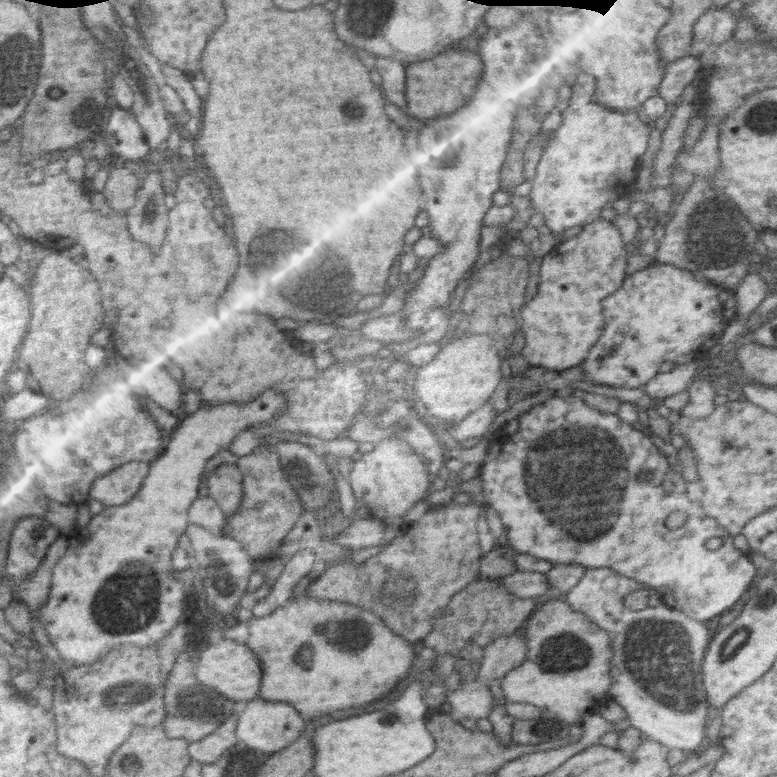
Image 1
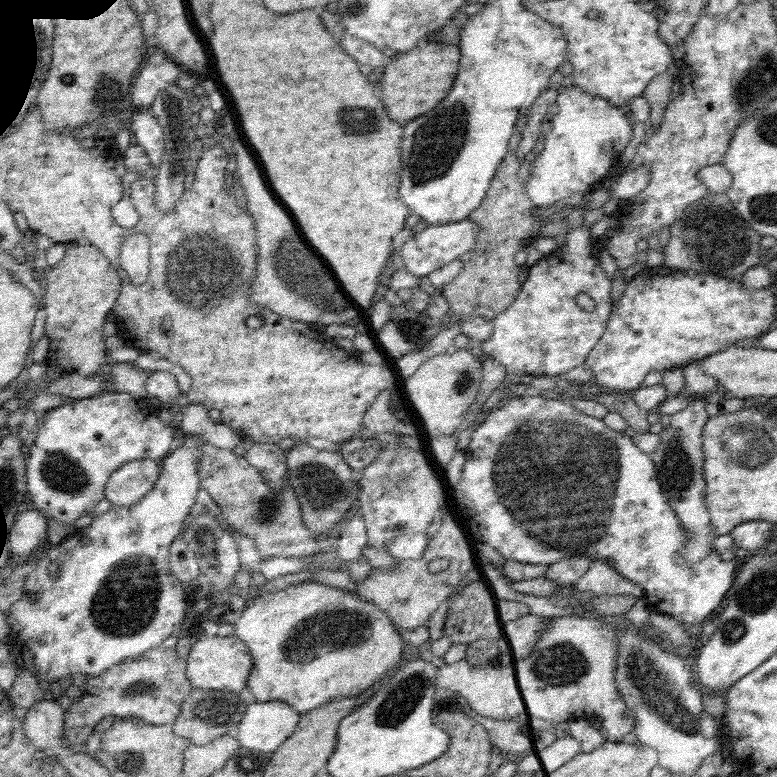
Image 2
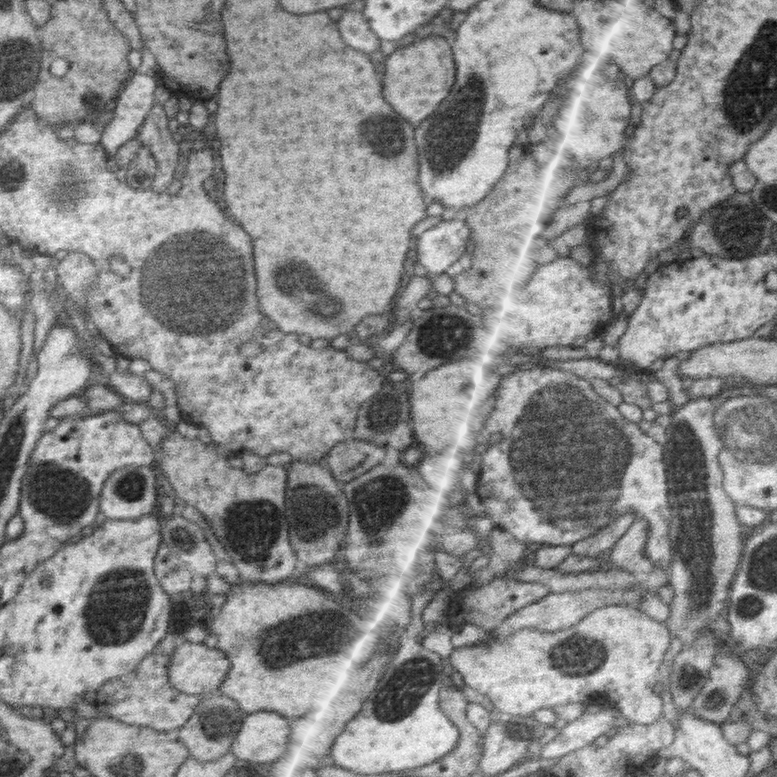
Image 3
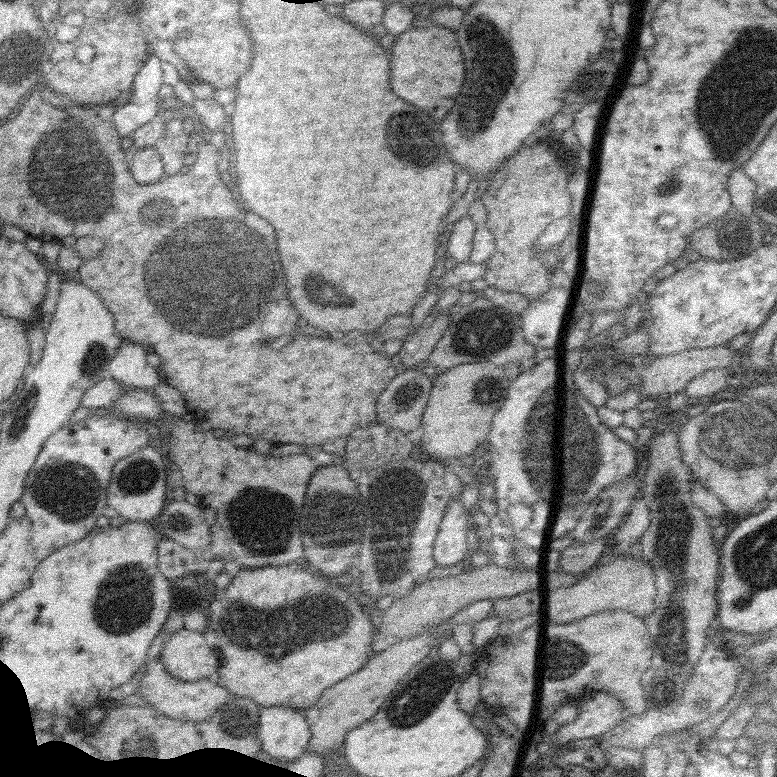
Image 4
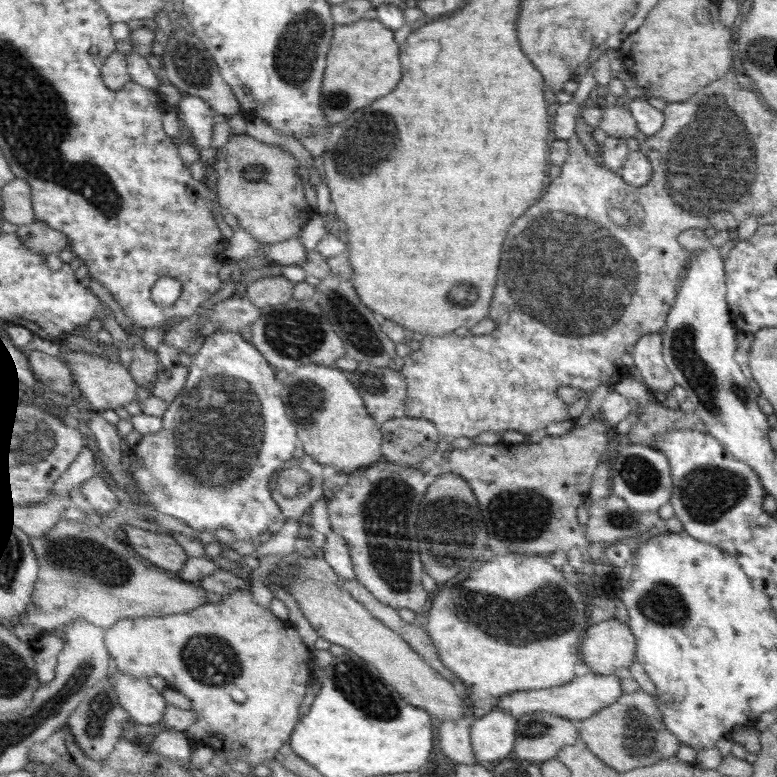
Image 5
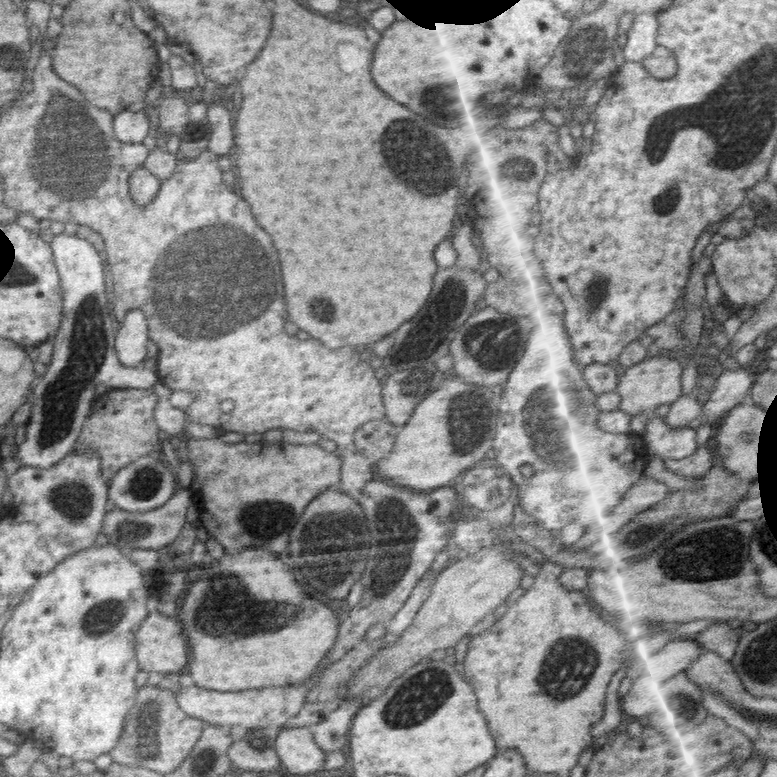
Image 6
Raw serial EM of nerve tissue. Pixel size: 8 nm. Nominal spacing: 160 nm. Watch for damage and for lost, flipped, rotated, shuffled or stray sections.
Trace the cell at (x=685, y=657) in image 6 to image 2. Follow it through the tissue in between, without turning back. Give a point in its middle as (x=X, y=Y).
(x=563, y=750)

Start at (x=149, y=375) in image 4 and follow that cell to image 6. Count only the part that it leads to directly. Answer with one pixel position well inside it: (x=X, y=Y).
(x=134, y=333)

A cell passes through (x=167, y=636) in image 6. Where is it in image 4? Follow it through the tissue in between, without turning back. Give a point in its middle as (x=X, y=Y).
(x=285, y=636)

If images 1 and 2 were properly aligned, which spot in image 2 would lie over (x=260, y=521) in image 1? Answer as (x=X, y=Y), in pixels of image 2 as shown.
(x=265, y=520)

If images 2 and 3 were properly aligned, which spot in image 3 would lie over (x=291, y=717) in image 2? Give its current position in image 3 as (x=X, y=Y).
(x=281, y=728)

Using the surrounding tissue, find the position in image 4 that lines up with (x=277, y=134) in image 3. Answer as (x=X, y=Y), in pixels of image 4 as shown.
(x=288, y=128)

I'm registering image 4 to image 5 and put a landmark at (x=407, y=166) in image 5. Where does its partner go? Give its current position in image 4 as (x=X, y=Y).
(x=381, y=168)

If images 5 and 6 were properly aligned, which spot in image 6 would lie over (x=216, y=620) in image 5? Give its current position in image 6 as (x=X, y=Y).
(x=563, y=627)

